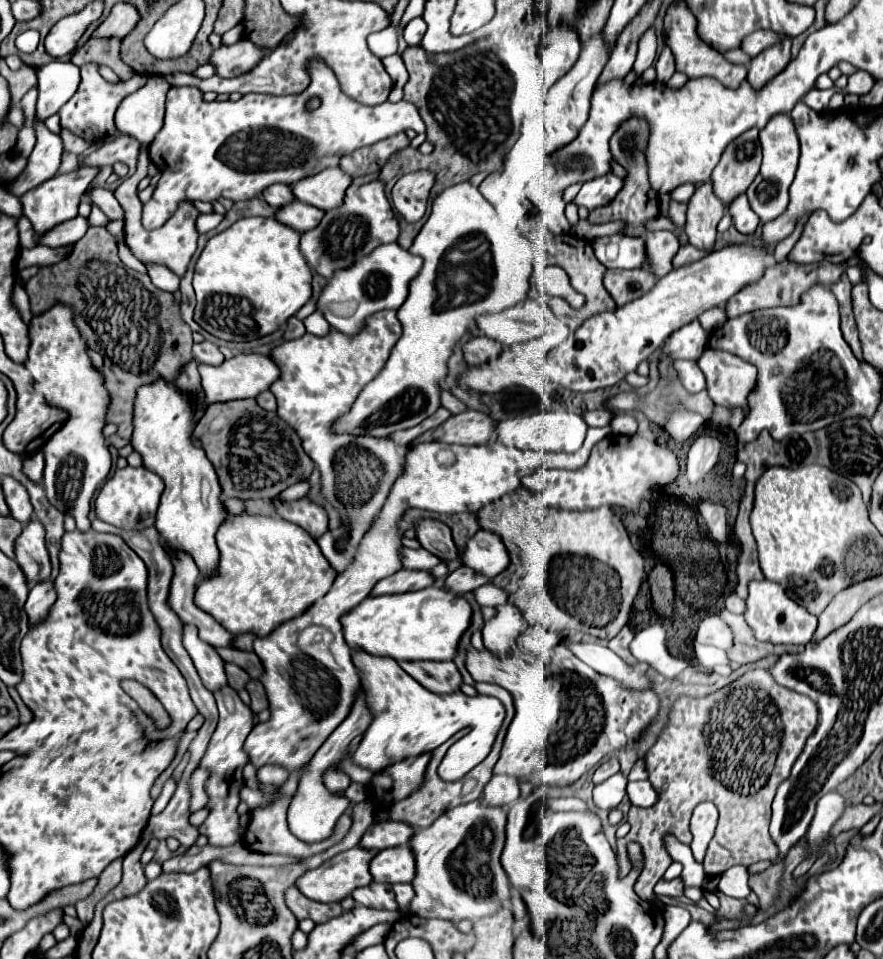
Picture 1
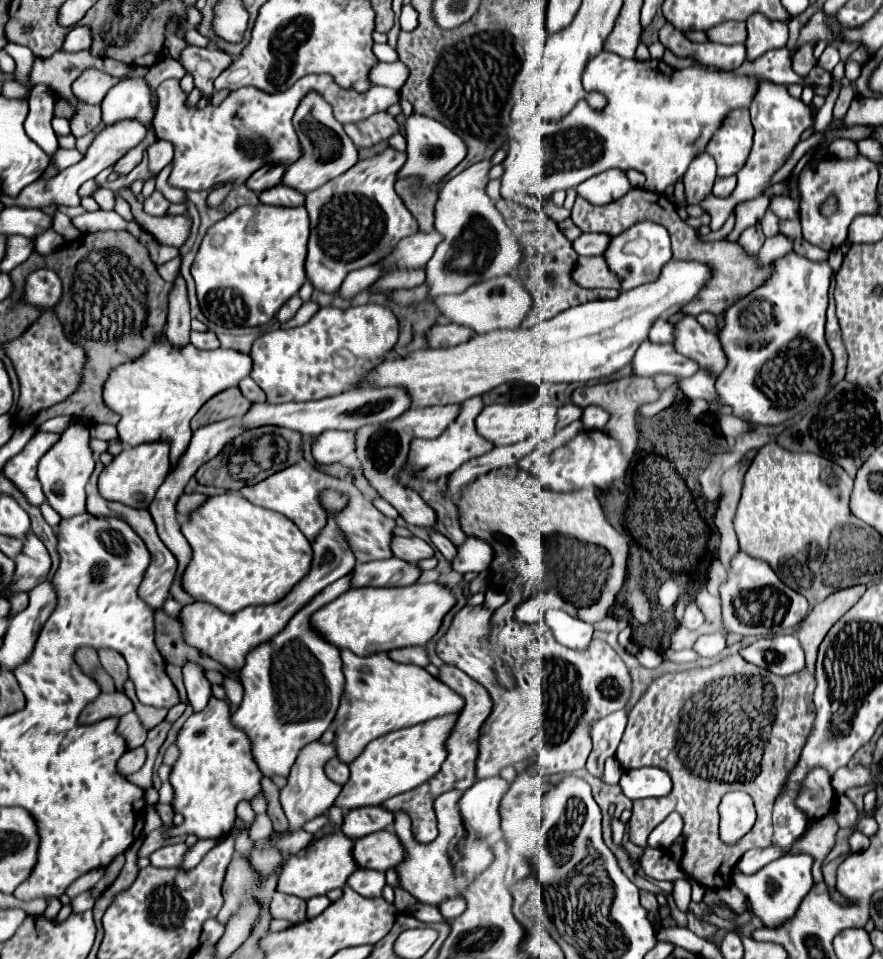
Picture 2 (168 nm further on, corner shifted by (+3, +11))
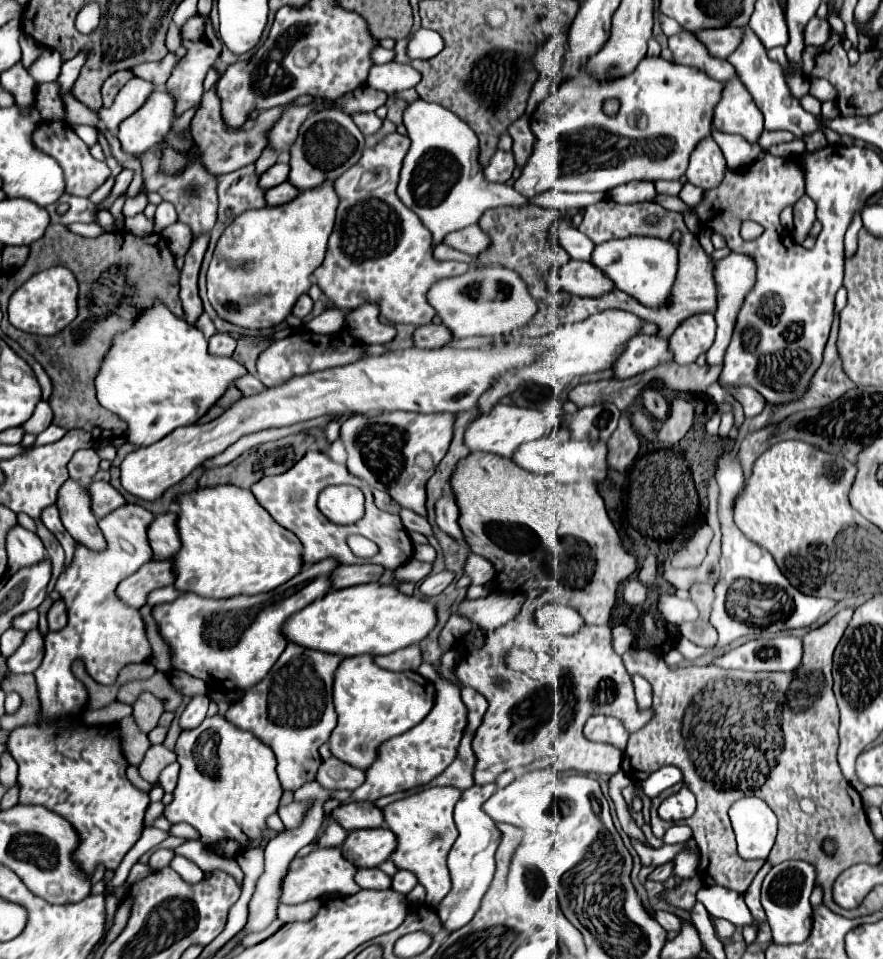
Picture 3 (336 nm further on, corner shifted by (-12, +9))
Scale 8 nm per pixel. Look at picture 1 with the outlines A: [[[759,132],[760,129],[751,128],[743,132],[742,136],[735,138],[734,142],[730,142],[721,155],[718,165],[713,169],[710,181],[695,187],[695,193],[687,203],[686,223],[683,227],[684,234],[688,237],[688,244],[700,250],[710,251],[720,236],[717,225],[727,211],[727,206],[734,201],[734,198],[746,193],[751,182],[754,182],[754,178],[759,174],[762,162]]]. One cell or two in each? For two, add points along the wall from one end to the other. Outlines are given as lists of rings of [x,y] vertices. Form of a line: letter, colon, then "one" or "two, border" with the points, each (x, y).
A: two, border (710, 180), (715, 196), (726, 206)

